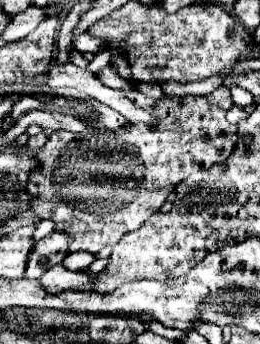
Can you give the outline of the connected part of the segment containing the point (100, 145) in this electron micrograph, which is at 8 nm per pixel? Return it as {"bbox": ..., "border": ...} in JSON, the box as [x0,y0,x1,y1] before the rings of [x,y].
{"bbox":[26,87,236,249],"border":[[[218,87],[210,95],[163,96],[160,99],[144,97],[135,89],[120,92],[135,106],[156,115],[156,125],[128,123],[118,131],[54,131],[46,145],[36,153],[40,169],[34,169],[32,177],[28,177],[26,193],[30,197],[30,209],[40,219],[54,221],[54,231],[66,233],[72,239],[70,249],[100,249],[102,245],[108,245],[108,241],[120,241],[124,233],[140,229],[142,223],[162,207],[180,181],[194,171],[224,163],[236,145],[236,125],[226,119],[226,111],[232,105],[232,95],[226,87]]]}

